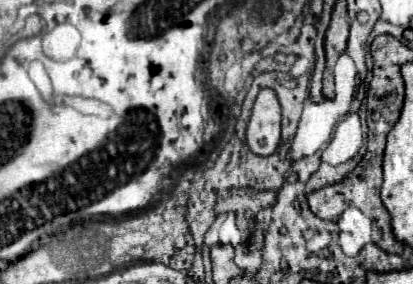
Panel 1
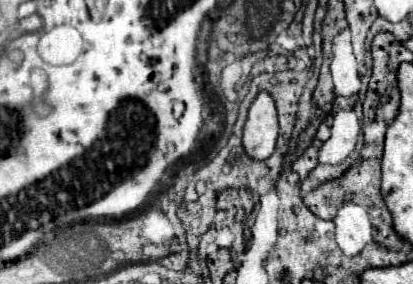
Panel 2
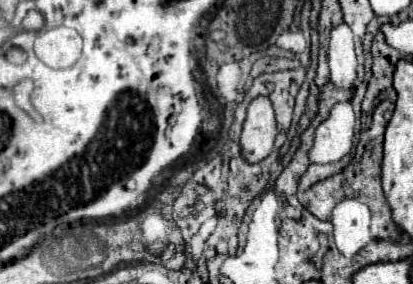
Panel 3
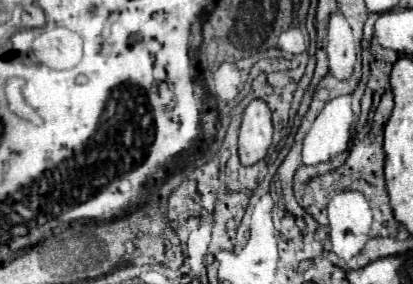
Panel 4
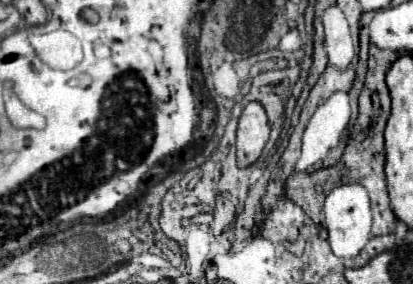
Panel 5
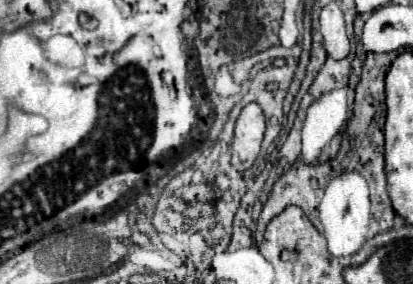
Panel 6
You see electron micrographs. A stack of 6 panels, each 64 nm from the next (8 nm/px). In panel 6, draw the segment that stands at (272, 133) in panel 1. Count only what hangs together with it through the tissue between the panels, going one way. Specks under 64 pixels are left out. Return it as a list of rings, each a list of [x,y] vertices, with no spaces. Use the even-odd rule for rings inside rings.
[[[246,104],[236,120],[234,142],[232,142],[232,166],[238,172],[248,170],[258,152],[264,138],[264,114],[258,104]]]

